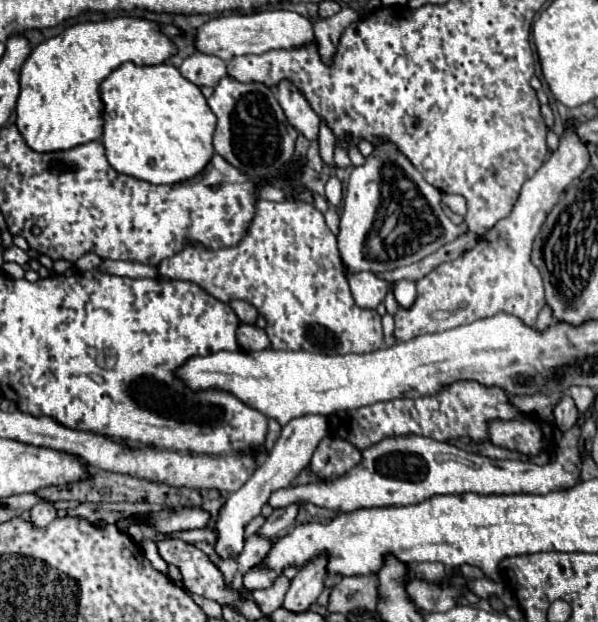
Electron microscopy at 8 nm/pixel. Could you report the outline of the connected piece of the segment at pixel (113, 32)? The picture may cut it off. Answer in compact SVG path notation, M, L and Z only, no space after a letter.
M116 17L100 23L80 23L64 31L58 37L52 37L40 43L28 55L20 71L20 97L16 105L16 127L24 137L26 145L38 153L66 151L90 141L96 141L102 135L102 101L98 97L98 83L106 79L122 63L132 61L134 65L158 65L164 63L170 55L176 53L176 47L158 31L158 25L140 17Z

